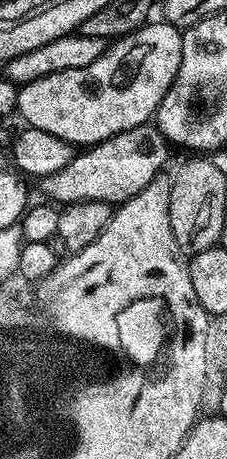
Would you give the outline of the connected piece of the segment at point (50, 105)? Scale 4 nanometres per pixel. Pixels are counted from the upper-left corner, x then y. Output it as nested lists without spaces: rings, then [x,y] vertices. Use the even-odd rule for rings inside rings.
[[[158,19],[155,25],[146,23],[134,33],[117,38],[106,48],[104,55],[96,59],[96,63],[88,63],[88,67],[76,67],[72,71],[56,71],[56,75],[44,75],[21,86],[17,116],[22,116],[29,128],[48,131],[48,135],[56,135],[56,139],[64,139],[72,147],[98,145],[120,131],[145,125],[157,114],[164,95],[168,95],[180,71],[182,34],[183,30],[165,19]]]

